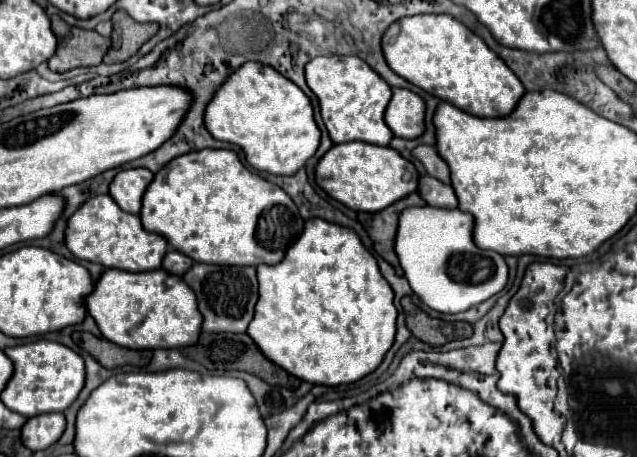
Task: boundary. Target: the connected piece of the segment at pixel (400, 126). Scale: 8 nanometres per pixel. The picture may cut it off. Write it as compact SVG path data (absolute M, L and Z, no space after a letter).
M391 89L393 97L385 111L385 123L393 135L403 139L417 139L425 131L425 103L409 89Z

